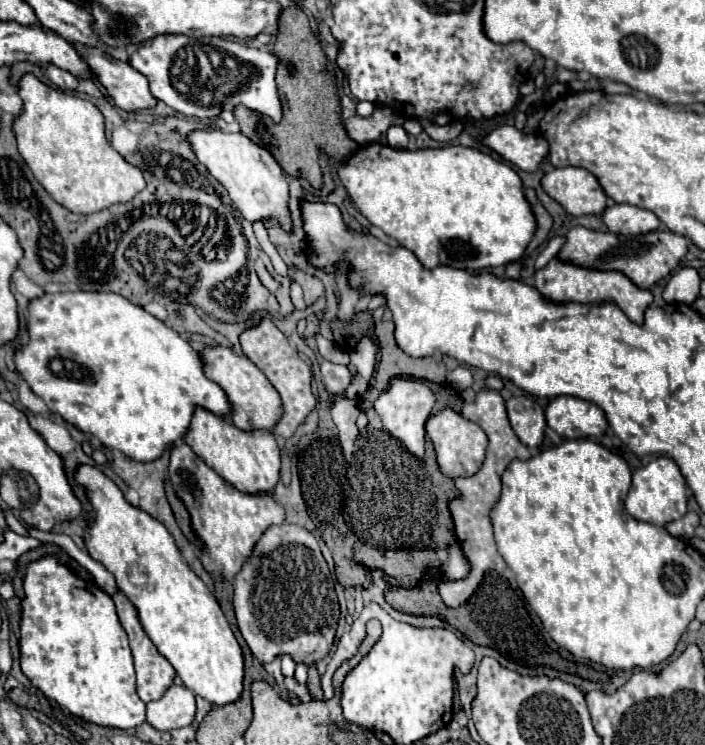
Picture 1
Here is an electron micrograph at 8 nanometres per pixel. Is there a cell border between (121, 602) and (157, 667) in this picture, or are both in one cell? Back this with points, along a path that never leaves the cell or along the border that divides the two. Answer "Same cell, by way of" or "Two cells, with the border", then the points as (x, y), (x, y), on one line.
Same cell, by way of (137, 632), (137, 649), (158, 663)

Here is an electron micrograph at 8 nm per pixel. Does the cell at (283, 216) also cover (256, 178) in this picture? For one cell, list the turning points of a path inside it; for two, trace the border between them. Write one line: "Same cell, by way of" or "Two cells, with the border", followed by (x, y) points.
Same cell, by way of (277, 204)

